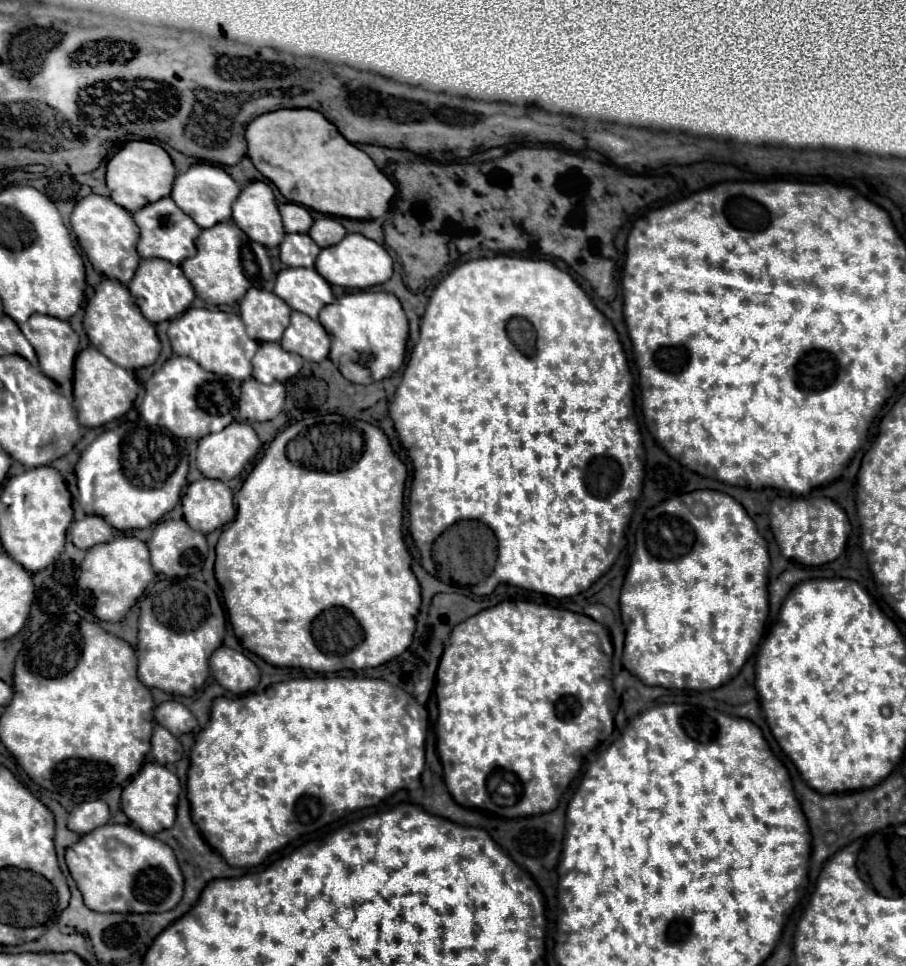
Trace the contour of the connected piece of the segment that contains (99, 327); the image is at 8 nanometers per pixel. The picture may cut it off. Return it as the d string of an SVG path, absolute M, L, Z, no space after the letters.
M102 279L96 287L94 297L86 305L84 329L90 337L90 343L124 369L148 367L160 355L160 341L154 325L138 311L130 291L116 279Z

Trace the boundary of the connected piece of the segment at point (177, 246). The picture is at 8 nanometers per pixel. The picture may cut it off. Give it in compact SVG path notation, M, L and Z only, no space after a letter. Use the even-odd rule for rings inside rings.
M164 197L156 203L148 203L146 207L132 213L136 225L140 227L140 239L138 239L138 255L142 259L160 257L174 265L180 265L184 259L194 257L194 239L200 233L200 227L182 211L178 211L176 203L170 197Z

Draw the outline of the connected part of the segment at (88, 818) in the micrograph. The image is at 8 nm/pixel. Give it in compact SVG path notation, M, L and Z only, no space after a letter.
M100 799L84 801L72 809L72 813L68 817L68 829L78 835L86 835L86 833L106 825L108 821L110 821L110 811L104 801L100 801Z

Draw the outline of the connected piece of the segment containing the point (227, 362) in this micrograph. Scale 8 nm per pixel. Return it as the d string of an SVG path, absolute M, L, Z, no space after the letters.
M188 309L186 313L170 321L168 339L176 355L190 357L202 369L212 371L216 375L228 375L234 381L244 381L252 375L252 363L246 357L238 339L242 327L242 319L234 313L224 313L216 309Z

